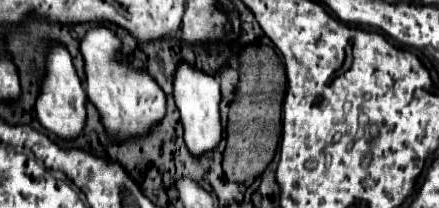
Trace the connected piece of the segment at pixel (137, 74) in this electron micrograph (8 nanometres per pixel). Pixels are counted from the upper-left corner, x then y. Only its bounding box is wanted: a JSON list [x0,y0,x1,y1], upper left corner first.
[80,24,166,140]

